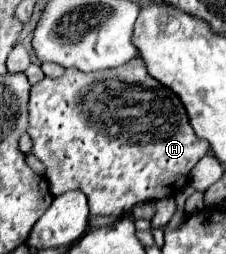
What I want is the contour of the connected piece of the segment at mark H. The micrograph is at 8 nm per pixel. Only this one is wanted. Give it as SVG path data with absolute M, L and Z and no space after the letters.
M133 58L111 70L81 72L69 68L61 78L43 78L31 88L29 120L27 132L33 140L33 154L47 166L45 178L49 180L53 196L65 190L81 190L89 198L91 214L123 216L141 202L177 194L189 182L185 174L189 174L209 150L209 142L197 138L193 132L177 94L151 78L141 58Z

